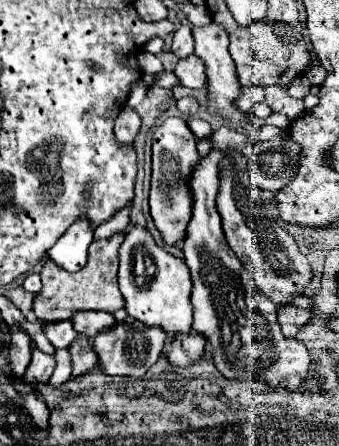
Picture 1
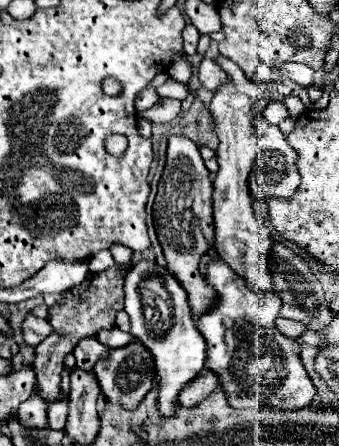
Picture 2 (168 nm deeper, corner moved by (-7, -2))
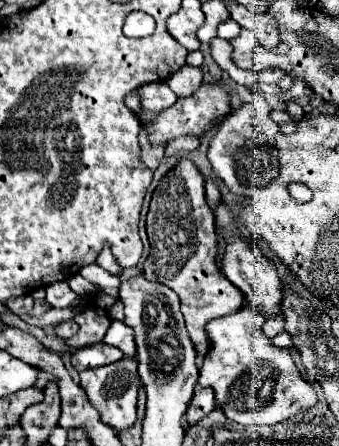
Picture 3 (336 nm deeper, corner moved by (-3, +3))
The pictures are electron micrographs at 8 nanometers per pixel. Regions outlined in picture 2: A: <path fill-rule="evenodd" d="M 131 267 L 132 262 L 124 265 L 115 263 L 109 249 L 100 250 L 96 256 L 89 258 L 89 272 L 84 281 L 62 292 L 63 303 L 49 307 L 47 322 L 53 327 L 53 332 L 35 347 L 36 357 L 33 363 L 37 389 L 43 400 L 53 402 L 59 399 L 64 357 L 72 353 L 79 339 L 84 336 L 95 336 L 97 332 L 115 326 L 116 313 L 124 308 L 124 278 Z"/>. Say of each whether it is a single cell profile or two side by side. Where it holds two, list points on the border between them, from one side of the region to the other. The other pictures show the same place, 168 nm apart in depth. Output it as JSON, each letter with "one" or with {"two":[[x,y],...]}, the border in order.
{"A":{"two":[[114,264],[97,272],[89,271]]}}

